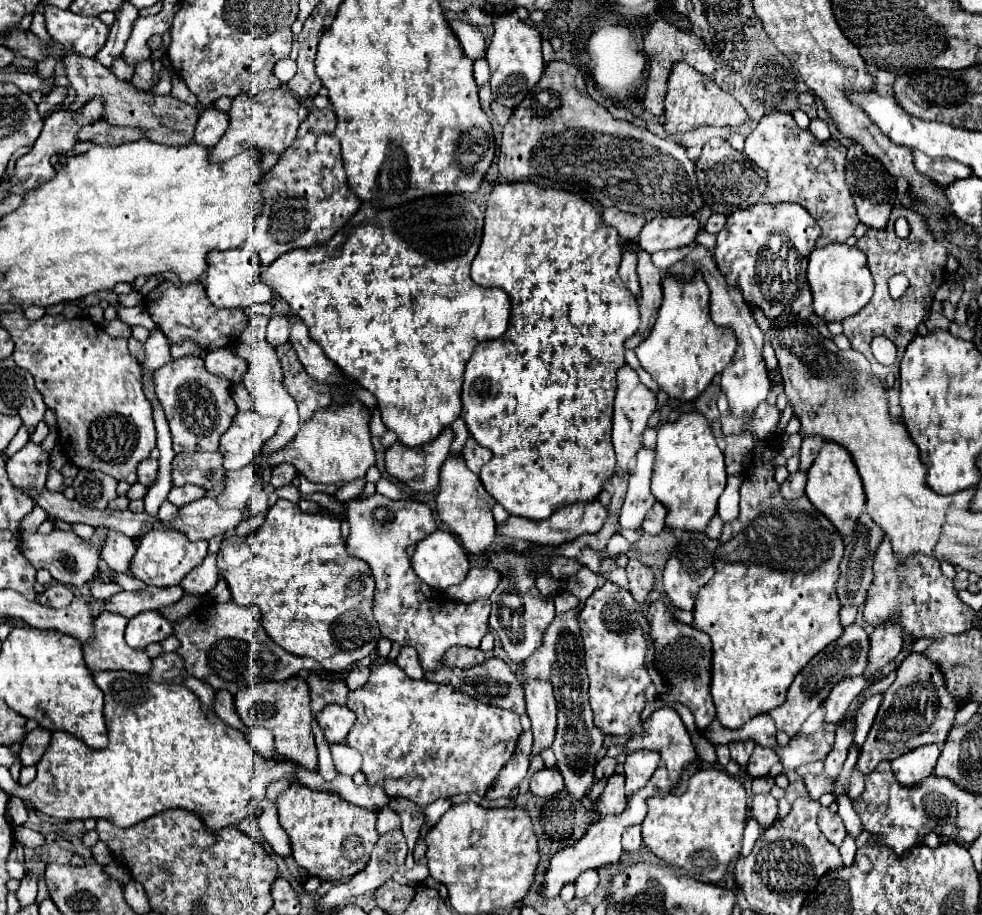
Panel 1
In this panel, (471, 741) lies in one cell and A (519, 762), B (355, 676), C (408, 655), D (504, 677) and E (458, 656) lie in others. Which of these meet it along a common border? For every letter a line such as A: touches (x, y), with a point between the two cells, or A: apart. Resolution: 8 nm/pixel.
A: touches (498, 773)
B: touches (365, 683)
C: touches (406, 674)
D: touches (472, 696)
E: apart

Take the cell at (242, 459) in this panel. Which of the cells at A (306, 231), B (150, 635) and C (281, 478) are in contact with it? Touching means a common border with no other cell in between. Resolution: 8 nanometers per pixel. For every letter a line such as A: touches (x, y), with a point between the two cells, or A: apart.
A: apart
B: apart
C: apart

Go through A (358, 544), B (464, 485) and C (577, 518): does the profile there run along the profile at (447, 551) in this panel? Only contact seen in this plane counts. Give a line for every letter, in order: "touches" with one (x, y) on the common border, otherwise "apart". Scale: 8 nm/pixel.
A: touches (421, 579)
B: touches (457, 538)
C: apart

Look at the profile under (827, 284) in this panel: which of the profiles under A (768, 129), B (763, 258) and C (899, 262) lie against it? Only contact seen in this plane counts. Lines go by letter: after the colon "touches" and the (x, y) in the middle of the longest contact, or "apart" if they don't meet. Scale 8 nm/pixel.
A: touches (830, 243)
B: touches (806, 278)
C: touches (872, 279)

